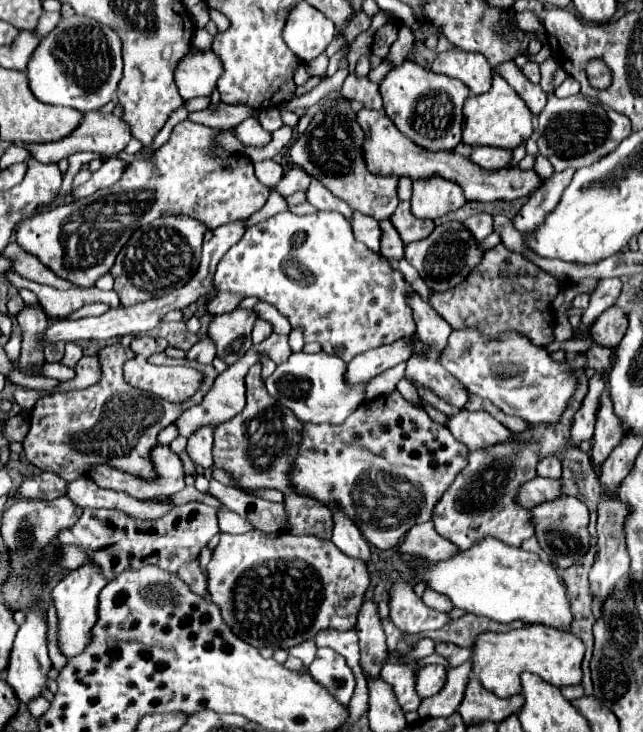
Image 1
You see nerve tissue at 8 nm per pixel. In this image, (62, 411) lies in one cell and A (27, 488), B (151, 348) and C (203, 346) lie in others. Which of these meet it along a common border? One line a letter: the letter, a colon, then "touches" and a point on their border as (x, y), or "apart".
A: touches (57, 475)
B: touches (155, 353)
C: touches (198, 361)

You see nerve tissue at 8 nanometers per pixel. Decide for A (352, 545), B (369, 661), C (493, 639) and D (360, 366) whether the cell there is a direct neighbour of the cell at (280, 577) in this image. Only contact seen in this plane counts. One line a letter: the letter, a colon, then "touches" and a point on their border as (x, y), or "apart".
A: touches (347, 554)
B: touches (357, 613)
C: apart
D: apart

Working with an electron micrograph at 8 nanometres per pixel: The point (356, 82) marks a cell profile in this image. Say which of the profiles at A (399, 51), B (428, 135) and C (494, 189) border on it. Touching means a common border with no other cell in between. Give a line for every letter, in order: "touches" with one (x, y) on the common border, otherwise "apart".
A: apart
B: touches (381, 95)
C: touches (372, 109)

